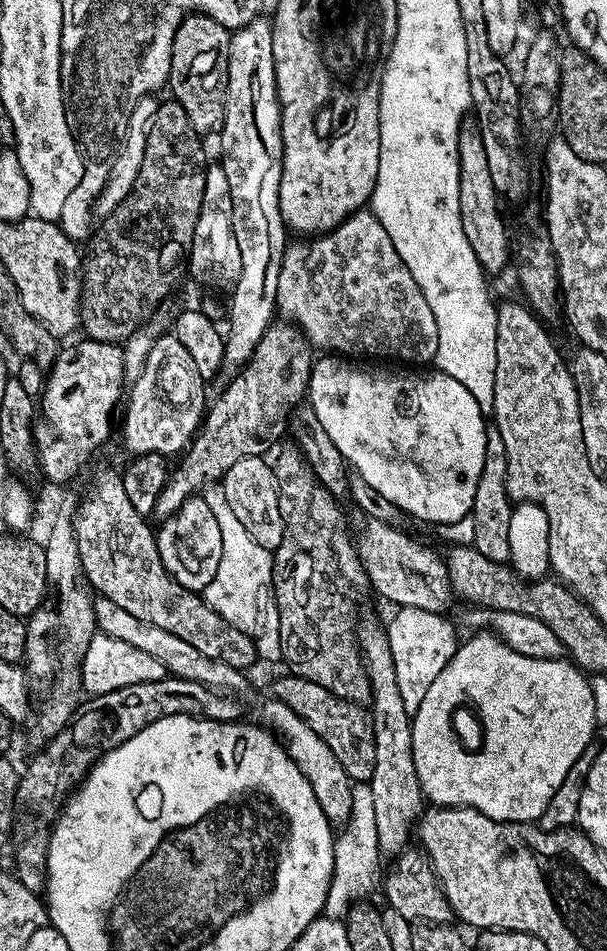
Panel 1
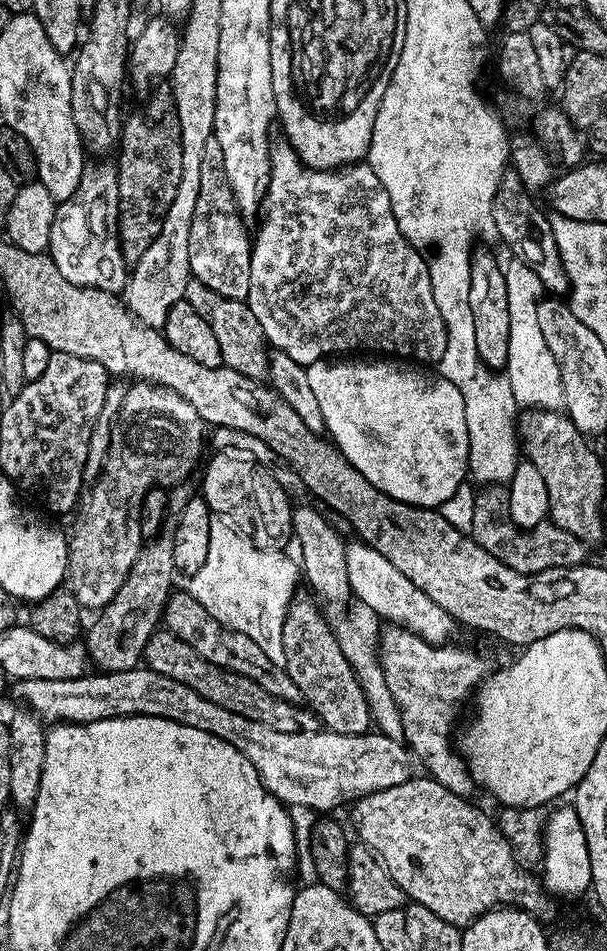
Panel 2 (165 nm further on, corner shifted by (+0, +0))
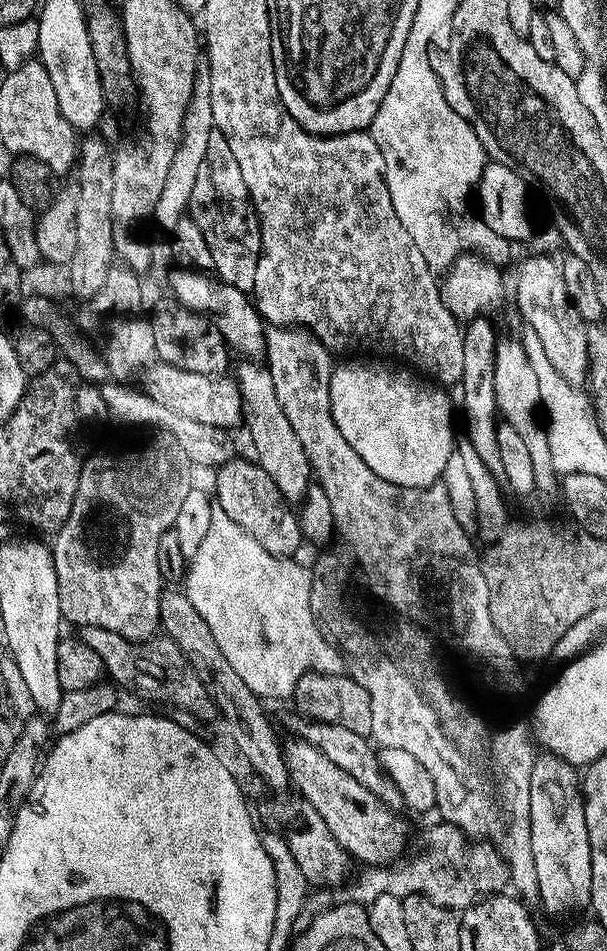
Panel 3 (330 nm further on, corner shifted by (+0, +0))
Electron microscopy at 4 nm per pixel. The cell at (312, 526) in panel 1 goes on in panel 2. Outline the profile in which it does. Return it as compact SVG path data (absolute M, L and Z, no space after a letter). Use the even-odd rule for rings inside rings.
M297 599L288 607L284 619L282 646L286 670L294 686L298 686L303 703L327 731L351 736L361 736L369 731L373 721L364 697L364 687L346 654L342 654L342 646L336 640L325 613L320 613L310 601Z

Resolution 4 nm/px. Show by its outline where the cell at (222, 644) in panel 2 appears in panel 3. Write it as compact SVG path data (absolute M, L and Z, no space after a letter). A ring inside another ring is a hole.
M303 714L295 715L288 716L284 720L285 726L292 731L293 737L322 750L322 754L326 754L326 758L330 758L330 762L334 762L334 766L342 766L342 770L346 770L346 774L350 774L350 778L358 778L358 782L362 782L362 786L366 786L366 790L370 790L370 794L382 798L382 802L386 802L386 806L397 810L405 807L404 798L398 790L398 786L394 786L394 782L380 765L377 749L369 737L354 734L354 730L346 730L346 726L334 726L330 722L321 720L309 720Z

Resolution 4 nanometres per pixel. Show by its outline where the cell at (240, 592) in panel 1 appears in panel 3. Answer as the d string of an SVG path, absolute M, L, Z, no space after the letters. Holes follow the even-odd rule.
M216 506L212 509L210 530L206 530L206 538L202 538L198 554L191 557L186 568L186 591L190 602L194 602L194 610L206 618L206 626L210 626L222 654L226 654L230 666L234 666L238 678L250 686L255 696L265 701L291 697L296 691L298 678L307 672L341 674L346 668L345 657L321 632L310 610L312 574L298 561L270 555L254 542L254 538L250 538L250 534L246 534L246 530L242 530L242 526L238 526L238 522L226 518L224 511Z

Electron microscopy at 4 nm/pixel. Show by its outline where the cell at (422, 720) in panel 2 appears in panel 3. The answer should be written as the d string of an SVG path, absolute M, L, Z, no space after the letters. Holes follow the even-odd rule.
M296 326L269 327L266 367L274 382L274 394L278 394L278 402L286 418L290 418L290 426L294 426L294 434L298 434L298 442L302 442L310 458L315 483L320 485L320 489L330 500L330 510L336 523L334 543L327 550L321 551L324 553L317 558L316 568L311 569L310 610L314 614L316 623L320 625L321 632L347 657L347 675L351 676L354 682L358 682L358 686L362 686L366 694L370 694L371 739L380 748L406 750L409 754L414 754L414 758L418 758L418 762L426 766L430 778L434 778L439 819L453 824L469 838L495 846L508 864L511 887L513 889L516 887L525 901L535 901L540 895L540 890L538 870L534 868L534 846L530 842L530 774L534 770L538 752L537 749L532 749L533 729L529 721L527 724L523 714L520 713L520 695L524 692L524 680L520 677L521 665L516 655L512 653L512 648L506 642L506 638L498 634L494 626L494 618L490 618L490 590L486 586L484 571L480 565L481 557L478 555L478 548L476 552L475 546L472 545L473 537L459 525L458 519L455 518L454 507L451 505L446 486L442 482L431 484L429 488L407 488L386 482L386 478L374 474L374 470L370 470L370 466L366 466L366 462L358 458L354 446L350 446L350 442L342 438L342 430L338 430L330 406L330 378L334 367L334 356L311 332L301 330Z

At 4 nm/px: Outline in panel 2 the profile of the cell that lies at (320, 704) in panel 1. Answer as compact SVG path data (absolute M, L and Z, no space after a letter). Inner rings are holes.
M157 630L153 633L144 648L142 660L147 667L153 668L158 674L166 674L166 678L174 678L174 682L182 682L182 686L190 686L190 690L206 698L206 702L215 702L226 710L237 712L246 718L254 718L254 722L262 722L262 726L270 726L270 730L282 730L282 734L294 734L317 727L318 721L311 711L286 702L282 698L274 698L274 694L266 694L266 690L258 686L258 682L242 674L229 672L222 666L214 666L214 662L206 662L206 658L202 658L202 654L194 650L194 646L182 642L182 638L178 638L170 631Z

